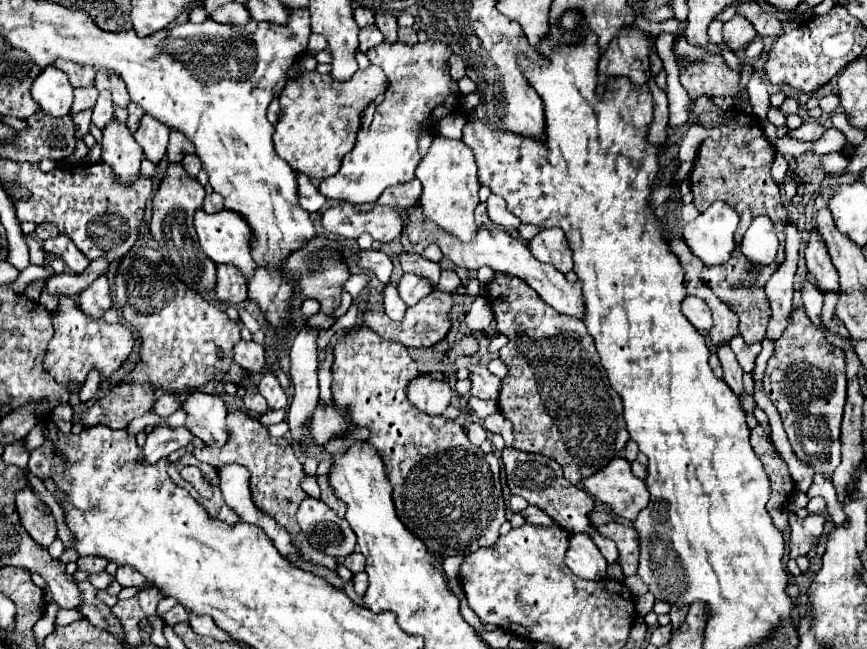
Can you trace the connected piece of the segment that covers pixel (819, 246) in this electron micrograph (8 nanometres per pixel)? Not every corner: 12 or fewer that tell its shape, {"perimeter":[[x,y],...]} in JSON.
{"perimeter":[[810,234],[806,266],[822,292],[840,294],[826,244]]}

